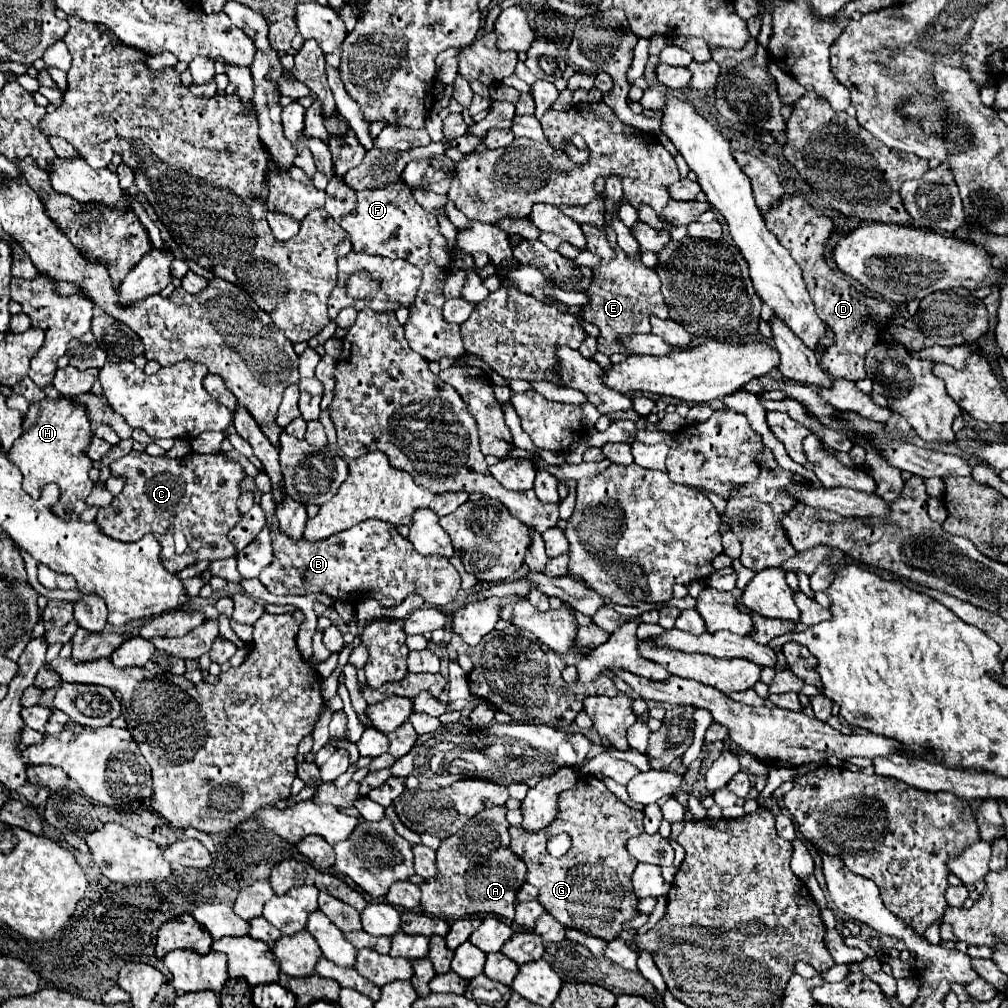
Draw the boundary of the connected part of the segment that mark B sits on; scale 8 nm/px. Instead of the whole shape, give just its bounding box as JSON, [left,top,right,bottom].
[260,519,460,609]

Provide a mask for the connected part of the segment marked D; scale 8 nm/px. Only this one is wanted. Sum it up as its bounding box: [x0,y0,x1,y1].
[764,195,892,381]

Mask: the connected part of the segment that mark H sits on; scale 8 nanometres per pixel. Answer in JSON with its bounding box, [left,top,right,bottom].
[6,395,94,521]

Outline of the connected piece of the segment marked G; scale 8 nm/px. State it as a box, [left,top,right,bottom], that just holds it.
[510,783,644,941]

